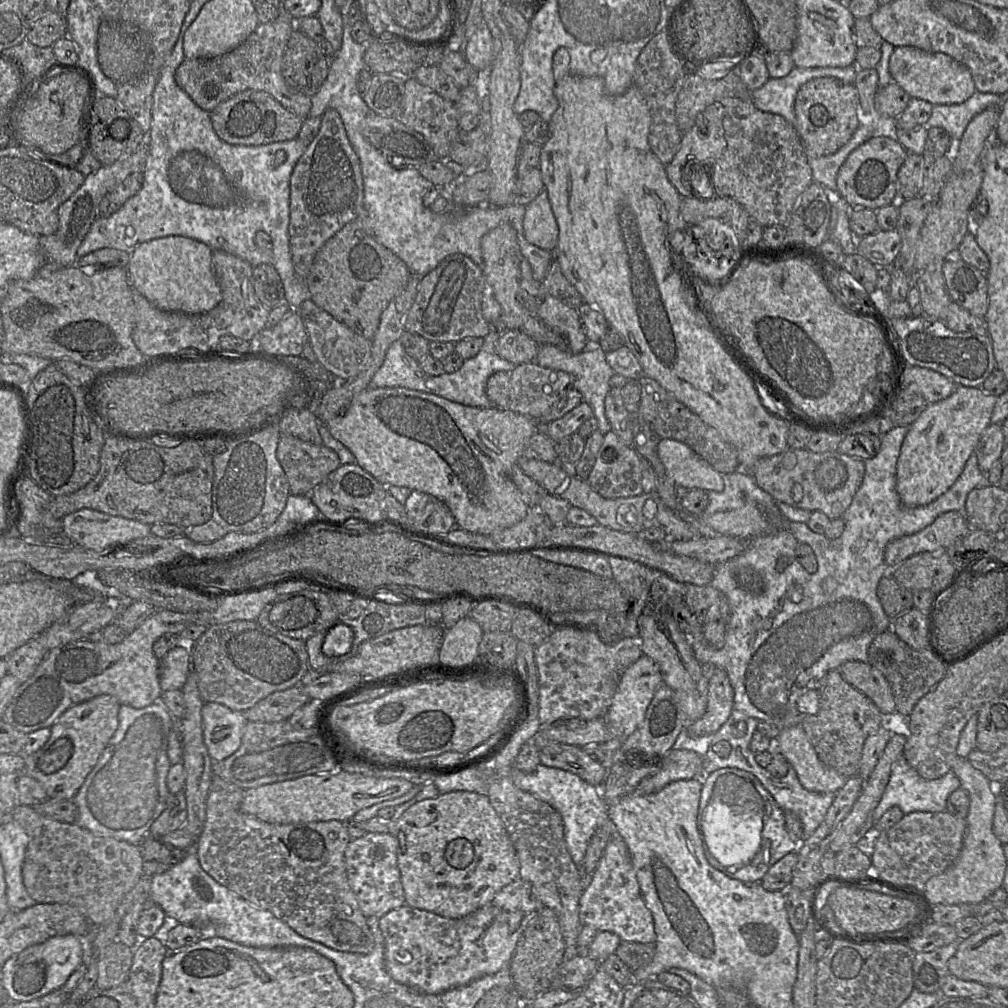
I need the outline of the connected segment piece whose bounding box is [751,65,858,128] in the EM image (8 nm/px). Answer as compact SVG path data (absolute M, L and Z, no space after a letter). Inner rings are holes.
M856 65L847 67L794 67L785 77L770 77L762 87L751 91L752 101L759 110L781 115L796 128L794 102L797 92L803 84L820 77L834 77L853 84L857 69Z

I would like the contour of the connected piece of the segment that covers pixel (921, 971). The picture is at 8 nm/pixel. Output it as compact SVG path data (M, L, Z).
M960 940L931 952L918 952L915 955L912 969L916 990L923 993L940 992L944 979L950 974L949 959L956 953Z

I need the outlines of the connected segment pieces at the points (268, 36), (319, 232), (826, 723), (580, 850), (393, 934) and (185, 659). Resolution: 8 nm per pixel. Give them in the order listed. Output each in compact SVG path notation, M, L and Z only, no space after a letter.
M282 1L281 4L277 6L277 9L279 15L274 21L259 23L257 28L235 49L217 57L195 59L185 58L178 66L175 71L175 81L197 106L204 111L211 112L217 105L233 95L247 89L253 89L268 93L283 107L292 111L300 118L304 119L309 116L312 104L311 96L292 92L287 87L281 73L283 52L292 32L295 30L295 20L283 8Z
M327 109L320 117L320 123L316 137L305 148L290 177L289 246L294 269L304 279L323 244L345 224L356 219L364 197L360 160L348 139L339 114L334 109Z
M831 670L825 674L818 681L817 690L820 696L819 711L814 715L804 715L801 726L820 760L846 778L855 776L858 774L864 742L880 728L882 712L869 697L847 682L839 670Z
M541 763L530 773L513 767L510 778L517 788L538 797L561 814L568 851L574 863L581 866L592 835L606 821L612 821L608 814L607 803L598 787L585 782L569 771L547 767Z
M521 878L503 887L490 903L462 918L447 918L405 904L379 918L379 929L384 938L384 961L386 970L395 981L426 994L440 994L442 992L467 985L483 976L495 974L504 967L507 967L523 931L530 924L530 922L535 919L543 907L543 904L533 895L531 885Z
M190 644L176 646L160 659L160 686L163 692L182 689L191 671Z

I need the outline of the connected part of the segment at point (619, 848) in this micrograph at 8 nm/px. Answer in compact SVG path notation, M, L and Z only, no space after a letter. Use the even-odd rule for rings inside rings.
M620 835L612 837L607 843L590 880L585 883L579 901L579 918L582 926L592 926L599 932L613 932L622 941L644 944L656 942L652 913L645 905L631 854Z

